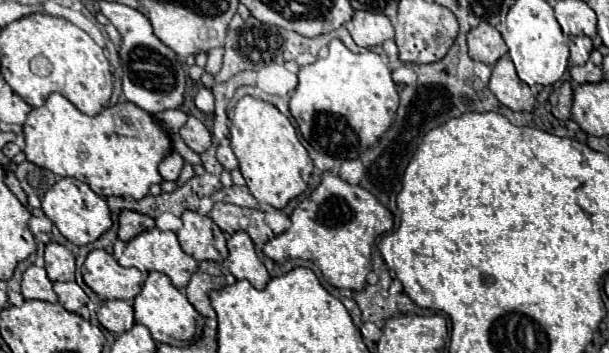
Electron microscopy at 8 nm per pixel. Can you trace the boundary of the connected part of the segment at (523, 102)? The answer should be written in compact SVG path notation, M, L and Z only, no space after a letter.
M508 56L500 58L496 66L492 68L492 78L488 84L490 92L510 110L520 110L520 112L530 112L534 110L536 98L530 92L528 84L524 84L514 70L514 64Z

